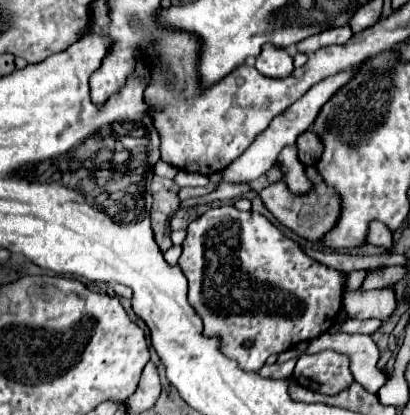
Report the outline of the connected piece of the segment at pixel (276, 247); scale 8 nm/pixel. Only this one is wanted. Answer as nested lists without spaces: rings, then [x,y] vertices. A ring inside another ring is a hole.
[[[235,205],[211,207],[189,223],[183,241],[179,267],[189,281],[189,303],[203,319],[203,335],[215,337],[219,349],[237,361],[243,371],[259,371],[269,355],[291,349],[301,341],[311,341],[325,333],[341,309],[345,275],[321,265],[317,259],[287,239],[265,215],[255,211],[239,211]],[[253,339],[253,347],[243,349],[243,341]]]

